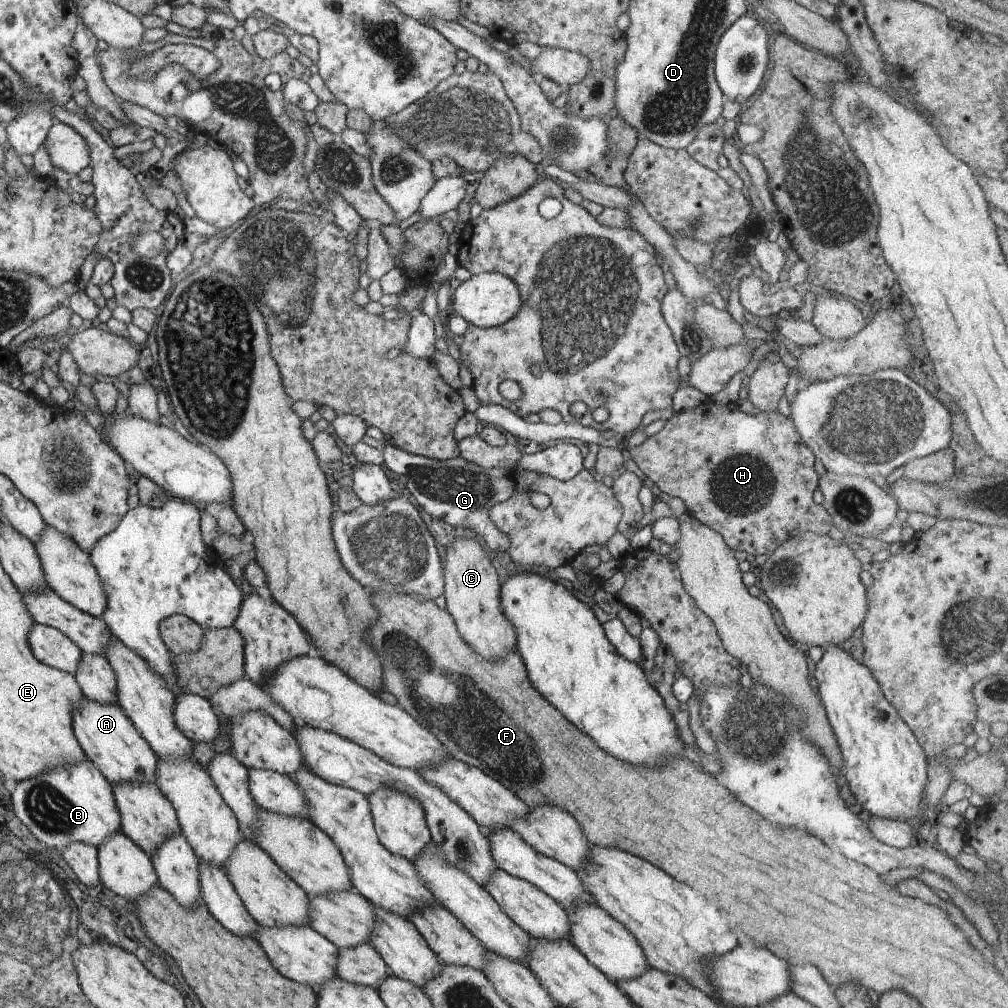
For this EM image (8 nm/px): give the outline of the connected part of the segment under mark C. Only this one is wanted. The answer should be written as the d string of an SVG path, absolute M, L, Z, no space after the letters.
M468 533L457 536L447 548L443 564L447 609L461 637L486 660L499 659L516 648L514 627L501 609L498 574L482 542L474 537L468 538Z

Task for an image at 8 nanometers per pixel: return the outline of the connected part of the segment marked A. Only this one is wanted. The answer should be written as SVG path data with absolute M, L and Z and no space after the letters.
M84 697L73 714L76 740L86 758L94 762L113 786L130 781L156 784L158 756L120 705L104 704Z

